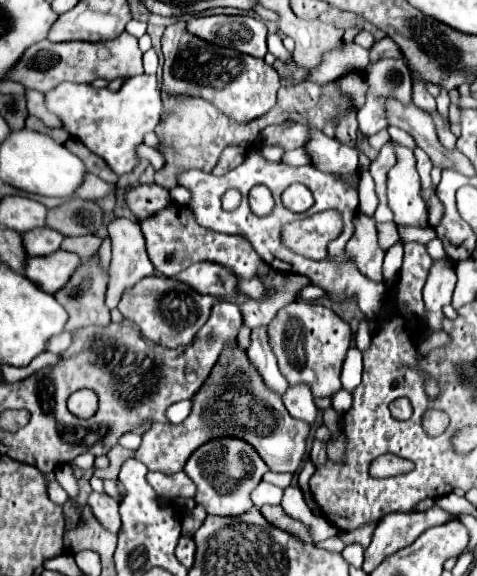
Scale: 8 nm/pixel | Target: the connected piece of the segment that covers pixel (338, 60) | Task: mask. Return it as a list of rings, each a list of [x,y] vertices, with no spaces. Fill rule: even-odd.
[[[342,42],[338,48],[328,50],[322,58],[322,62],[310,70],[306,76],[308,82],[314,84],[326,84],[332,78],[338,78],[344,74],[348,68],[358,68],[364,70],[368,66],[368,50],[362,46],[356,46],[354,42]]]

